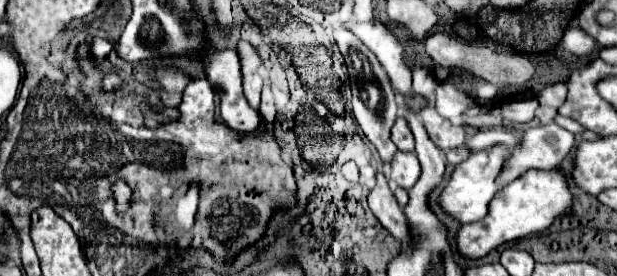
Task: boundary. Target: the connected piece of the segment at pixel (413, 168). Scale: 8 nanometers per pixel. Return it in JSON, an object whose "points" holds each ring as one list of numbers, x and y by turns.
{"points":[[395,153,395,157,389,161,389,177,395,185,403,189,411,189,419,179,421,167,415,153]]}

